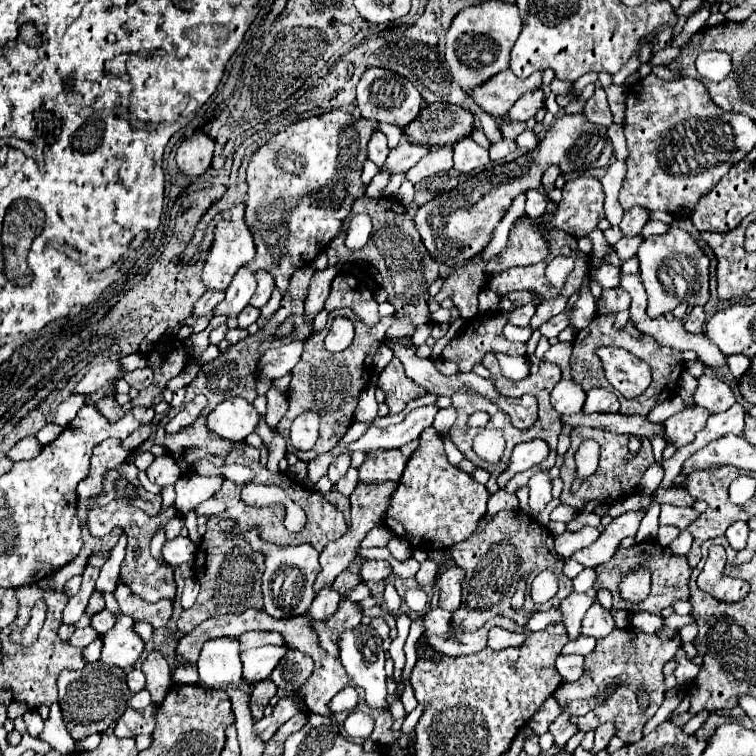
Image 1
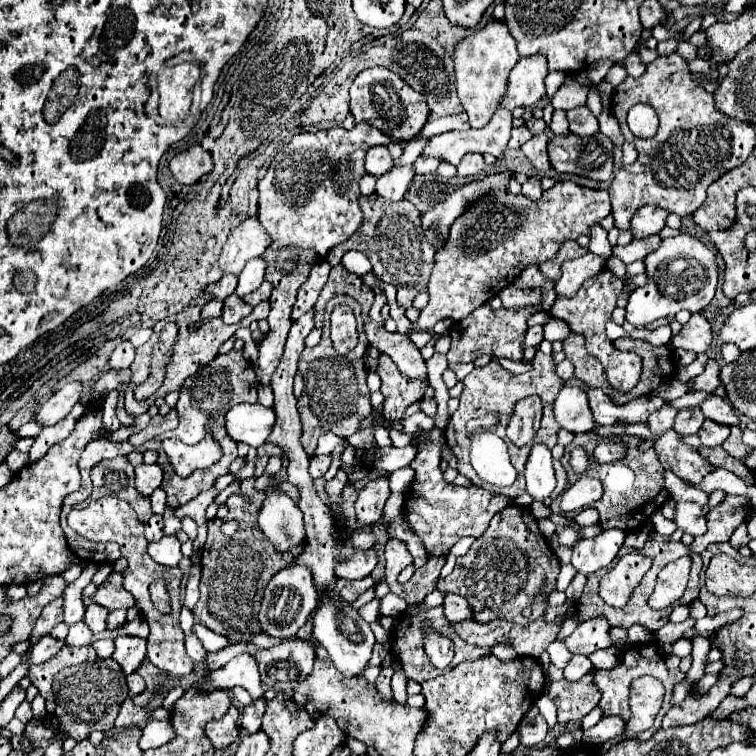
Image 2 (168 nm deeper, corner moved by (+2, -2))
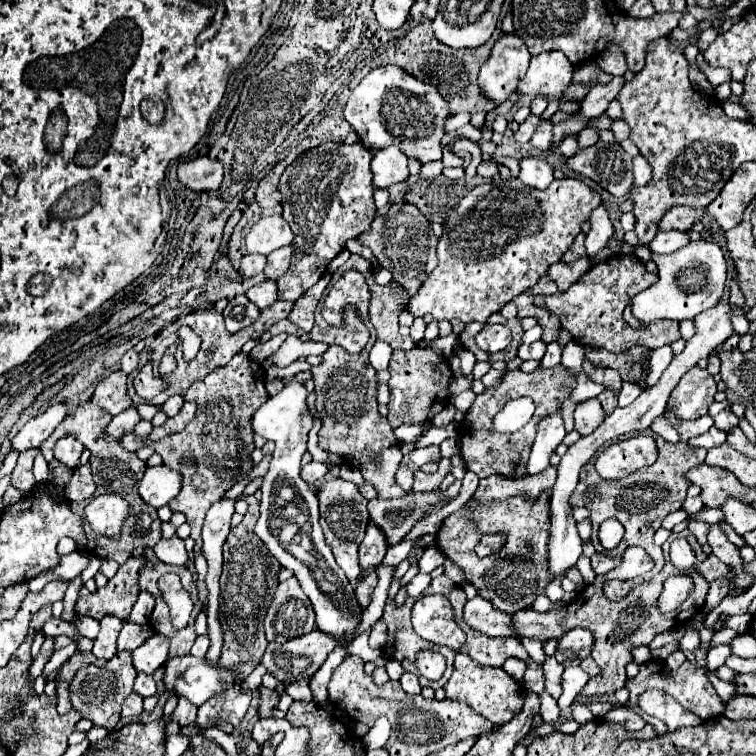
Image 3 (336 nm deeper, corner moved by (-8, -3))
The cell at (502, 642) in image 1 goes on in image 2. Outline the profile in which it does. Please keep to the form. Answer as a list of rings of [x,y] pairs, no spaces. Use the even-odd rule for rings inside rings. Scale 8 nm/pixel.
[[[499,643],[499,645],[495,645],[493,649],[493,655],[497,655],[501,661],[511,661],[511,659],[517,659],[517,653],[511,649],[511,645],[505,645],[505,643]]]

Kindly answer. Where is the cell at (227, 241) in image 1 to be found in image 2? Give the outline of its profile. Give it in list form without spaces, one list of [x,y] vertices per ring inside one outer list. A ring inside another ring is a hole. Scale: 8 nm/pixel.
[[[257,217],[245,219],[241,225],[233,227],[229,233],[227,243],[223,245],[221,253],[221,269],[223,273],[239,275],[245,263],[253,257],[259,257],[269,247],[269,235],[261,229]]]

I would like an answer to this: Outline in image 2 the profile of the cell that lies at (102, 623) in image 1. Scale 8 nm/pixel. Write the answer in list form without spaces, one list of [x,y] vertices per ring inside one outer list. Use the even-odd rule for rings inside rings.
[[[127,609],[111,611],[111,613],[109,613],[109,619],[107,619],[107,629],[117,629],[117,627],[123,625],[125,621],[127,621]]]

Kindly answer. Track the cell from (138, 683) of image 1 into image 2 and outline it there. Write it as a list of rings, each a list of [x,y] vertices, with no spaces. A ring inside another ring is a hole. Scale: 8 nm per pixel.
[[[131,673],[127,675],[127,687],[129,687],[129,697],[135,697],[141,691],[145,691],[145,681],[139,673]]]

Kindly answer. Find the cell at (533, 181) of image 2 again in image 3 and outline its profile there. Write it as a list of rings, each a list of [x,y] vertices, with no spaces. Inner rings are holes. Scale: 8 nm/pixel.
[[[521,158],[521,176],[519,180],[531,188],[545,190],[553,182],[553,168],[539,158]]]

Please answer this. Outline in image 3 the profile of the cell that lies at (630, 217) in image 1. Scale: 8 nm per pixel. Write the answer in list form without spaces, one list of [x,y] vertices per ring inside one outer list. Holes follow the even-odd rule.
[[[675,206],[675,208],[671,208],[671,210],[667,210],[663,214],[663,218],[659,220],[659,230],[685,232],[697,220],[701,220],[703,214],[705,214],[705,210],[695,210],[695,208],[687,208],[687,206]]]

